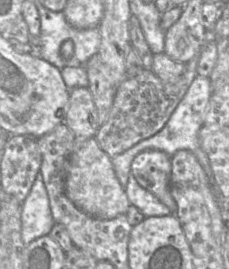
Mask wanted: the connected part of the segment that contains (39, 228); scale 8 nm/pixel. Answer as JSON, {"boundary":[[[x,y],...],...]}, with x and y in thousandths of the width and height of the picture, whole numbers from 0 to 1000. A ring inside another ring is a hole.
{"boundary":[[[166,647],[131,714],[92,758],[92,888],[105,911],[205,877],[240,825],[183,658]]]}

